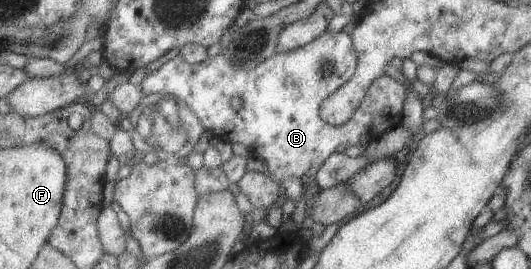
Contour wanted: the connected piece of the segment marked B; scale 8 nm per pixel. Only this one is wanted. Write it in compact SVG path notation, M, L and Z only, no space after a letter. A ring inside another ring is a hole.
M341 30L334 33L324 31L303 46L272 54L268 59L256 65L252 71L247 72L234 69L230 61L221 55L206 56L204 61L195 64L189 64L177 55L162 64L158 70L143 77L139 86L144 96L158 94L162 97L172 97L176 101L184 101L204 129L214 132L219 143L245 145L251 156L266 162L266 173L274 181L280 183L284 178L315 175L322 162L336 150L338 145L366 146L372 139L376 139L384 131L400 123L404 87L397 79L385 74L380 74L370 83L360 105L343 124L331 126L319 116L320 102L352 77L356 60L356 52L348 34ZM325 66L332 70L326 75L322 71ZM232 97L238 97L242 103L238 111L234 111L230 106Z

